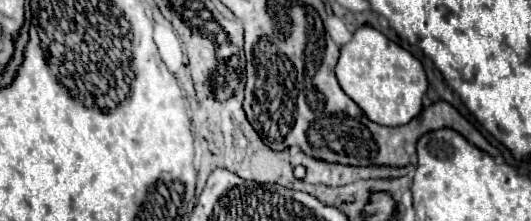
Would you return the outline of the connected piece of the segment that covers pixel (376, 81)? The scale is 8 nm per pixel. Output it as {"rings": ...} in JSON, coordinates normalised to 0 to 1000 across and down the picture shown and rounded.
{"rings":[[[674,127],[655,199],[640,217],[633,299],[640,398],[678,480],[701,552],[719,570],[761,570],[772,534],[795,507],[795,434],[806,407],[806,362],[795,290],[757,208],[734,190],[708,127]]]}

